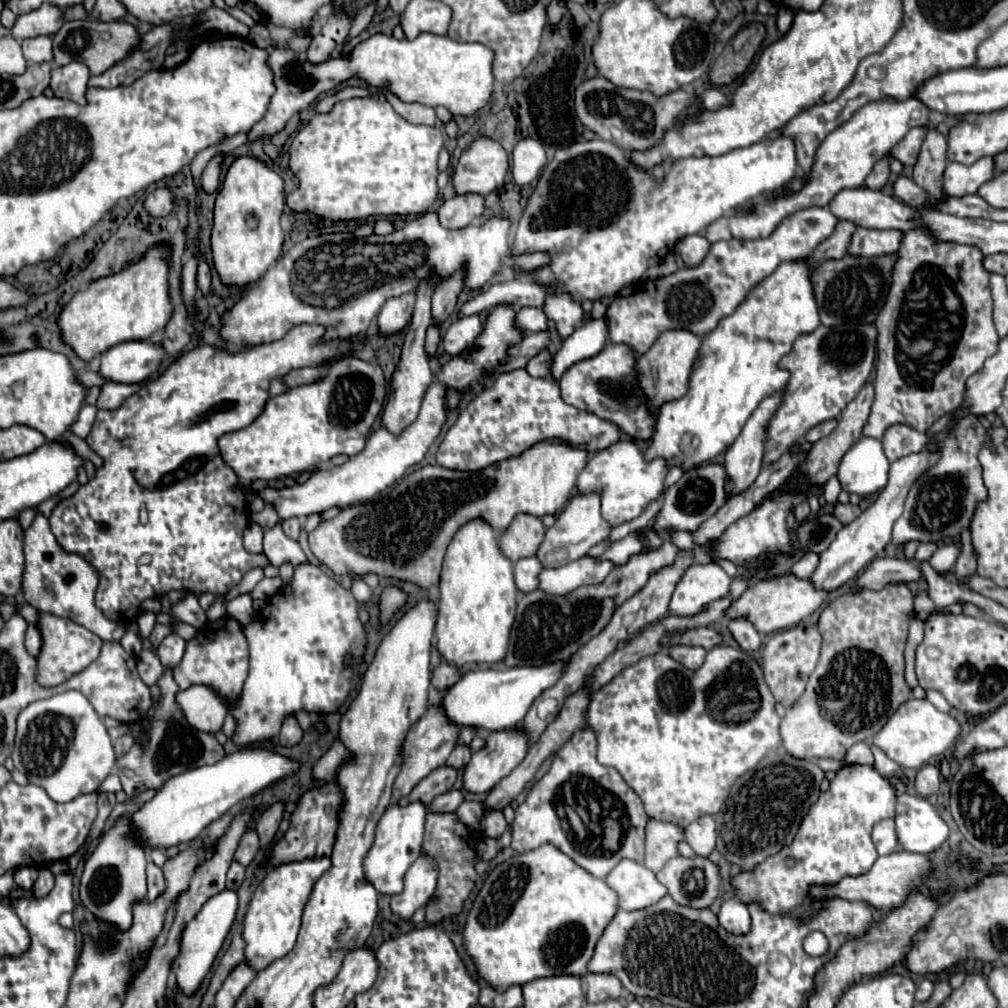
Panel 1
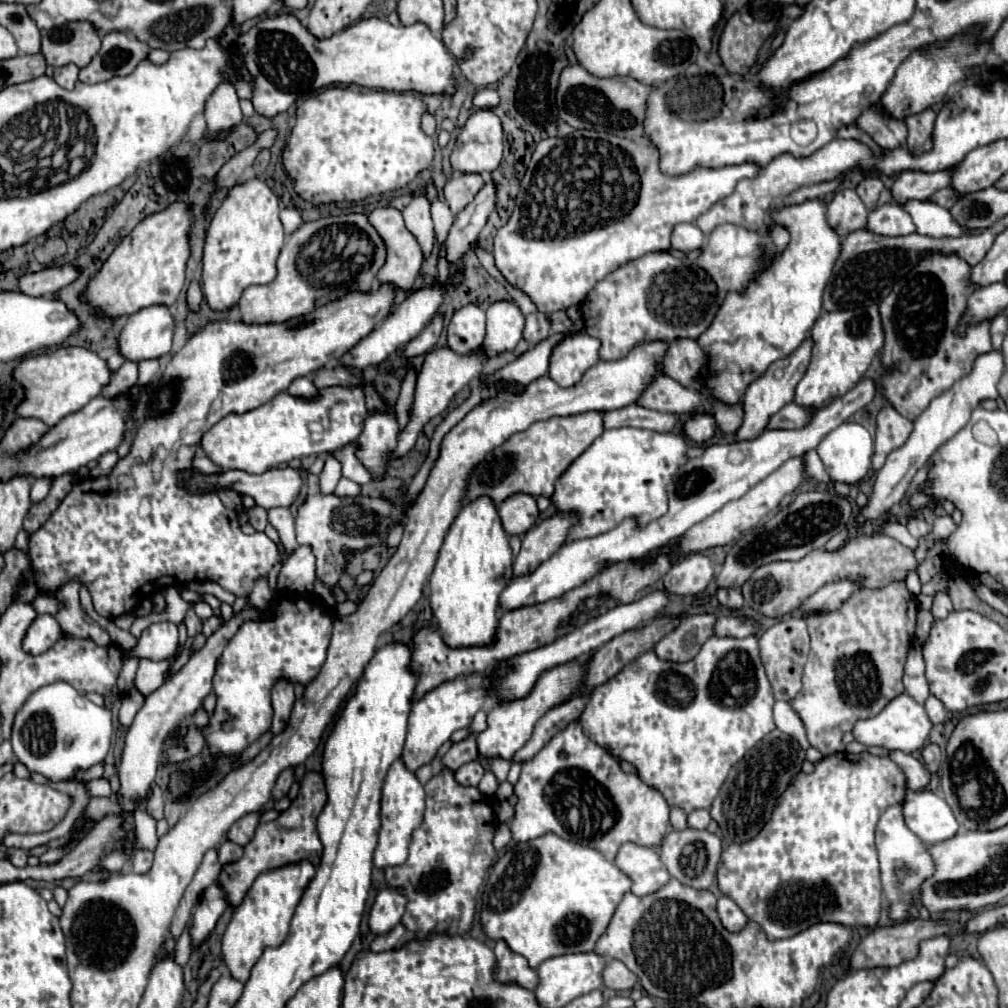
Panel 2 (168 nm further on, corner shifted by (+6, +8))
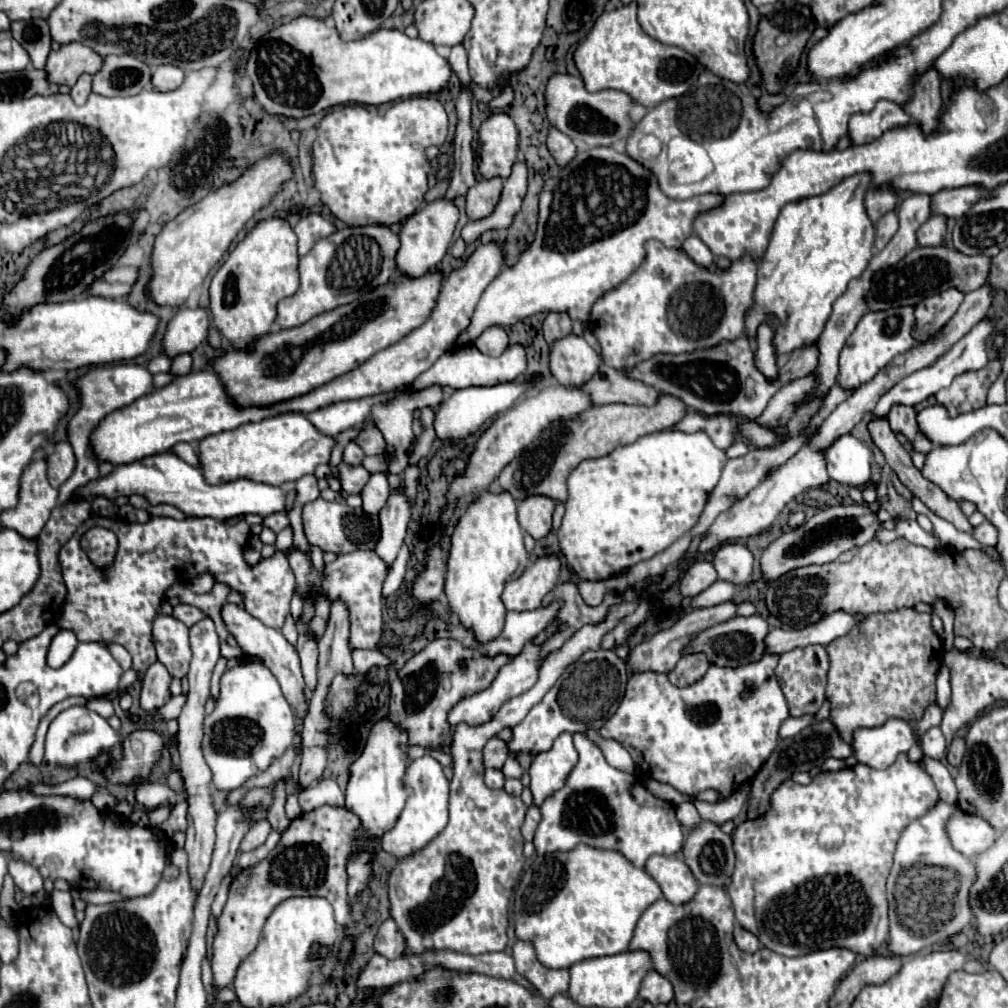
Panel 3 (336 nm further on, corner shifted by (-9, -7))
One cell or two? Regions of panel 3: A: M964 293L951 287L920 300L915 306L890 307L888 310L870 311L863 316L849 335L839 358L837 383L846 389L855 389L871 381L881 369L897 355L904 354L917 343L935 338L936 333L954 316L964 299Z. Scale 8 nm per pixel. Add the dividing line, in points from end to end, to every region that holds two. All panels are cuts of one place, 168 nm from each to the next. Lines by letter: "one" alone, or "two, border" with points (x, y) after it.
A: two, border (915, 306), (913, 312), (914, 326), (911, 335), (917, 342)

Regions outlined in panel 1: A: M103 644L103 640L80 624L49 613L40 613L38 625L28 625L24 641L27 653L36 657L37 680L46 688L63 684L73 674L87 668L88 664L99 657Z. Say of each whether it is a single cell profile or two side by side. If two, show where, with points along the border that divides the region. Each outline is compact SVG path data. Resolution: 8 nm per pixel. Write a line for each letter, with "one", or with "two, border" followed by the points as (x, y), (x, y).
A: two, border (38, 625), (42, 646), (37, 657)

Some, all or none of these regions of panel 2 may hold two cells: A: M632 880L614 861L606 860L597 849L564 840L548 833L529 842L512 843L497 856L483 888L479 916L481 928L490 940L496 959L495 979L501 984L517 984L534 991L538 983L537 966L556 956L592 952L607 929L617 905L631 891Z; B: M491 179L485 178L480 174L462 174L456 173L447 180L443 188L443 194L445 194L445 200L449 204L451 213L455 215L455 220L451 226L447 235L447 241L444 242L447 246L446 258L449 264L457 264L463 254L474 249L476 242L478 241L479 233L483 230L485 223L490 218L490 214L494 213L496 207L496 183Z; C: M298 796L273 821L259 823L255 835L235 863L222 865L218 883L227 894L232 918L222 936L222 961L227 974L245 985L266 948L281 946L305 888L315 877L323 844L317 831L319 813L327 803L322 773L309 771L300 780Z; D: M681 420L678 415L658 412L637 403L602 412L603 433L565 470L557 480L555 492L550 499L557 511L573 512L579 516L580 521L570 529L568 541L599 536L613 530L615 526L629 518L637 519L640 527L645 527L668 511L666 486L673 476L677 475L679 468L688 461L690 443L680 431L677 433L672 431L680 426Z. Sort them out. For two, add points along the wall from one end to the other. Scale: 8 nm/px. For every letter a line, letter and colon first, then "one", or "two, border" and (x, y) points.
A: two, border (493, 943), (502, 939), (512, 951), (522, 955), (527, 963), (535, 969)
B: two, border (486, 180), (470, 202), (455, 215)
C: two, border (316, 866), (308, 859), (301, 859), (263, 871), (252, 882), (240, 902), (232, 908)
D: two, border (604, 429), (632, 426), (654, 431), (671, 431)

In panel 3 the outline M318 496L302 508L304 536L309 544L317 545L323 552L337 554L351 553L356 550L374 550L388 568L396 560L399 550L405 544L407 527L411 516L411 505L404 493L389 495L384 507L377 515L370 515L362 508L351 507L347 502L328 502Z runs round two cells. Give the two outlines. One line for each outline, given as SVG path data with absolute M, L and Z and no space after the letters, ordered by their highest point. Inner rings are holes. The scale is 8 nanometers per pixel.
M402 491L389 495L379 512L380 539L374 546L374 552L383 559L388 568L391 568L399 550L405 544L410 516L411 505Z
M318 496L302 508L304 536L309 544L317 545L323 552L337 554L351 553L356 550L374 550L380 539L379 514L370 515L362 508L351 507L347 502L328 502Z

